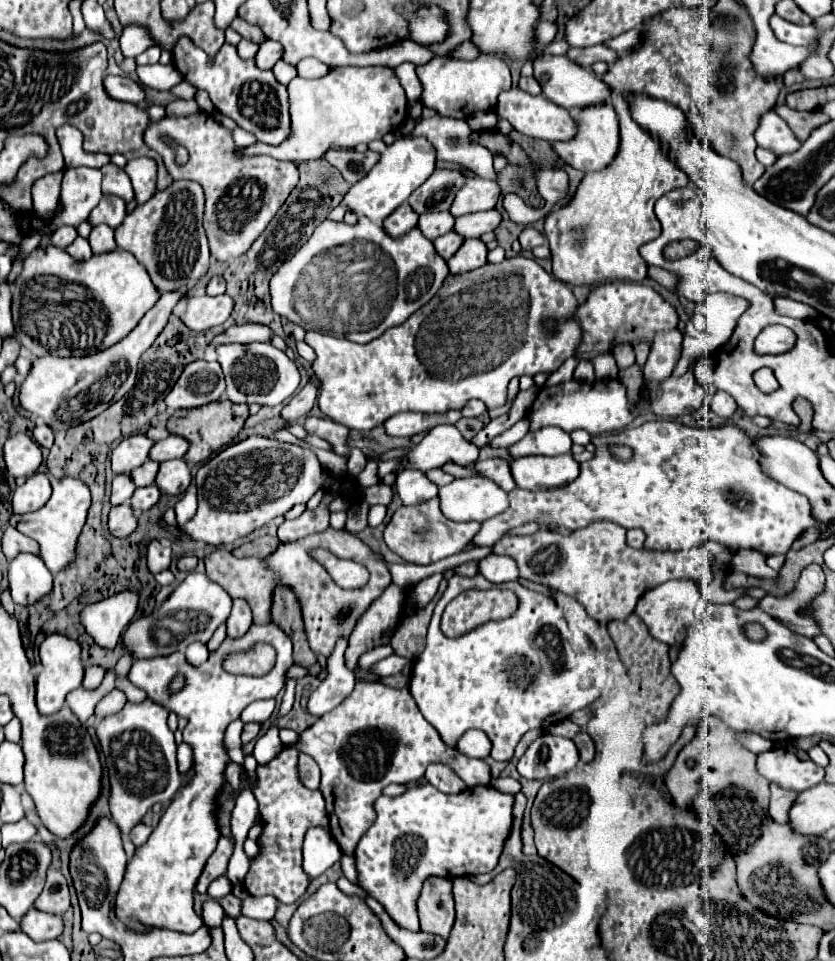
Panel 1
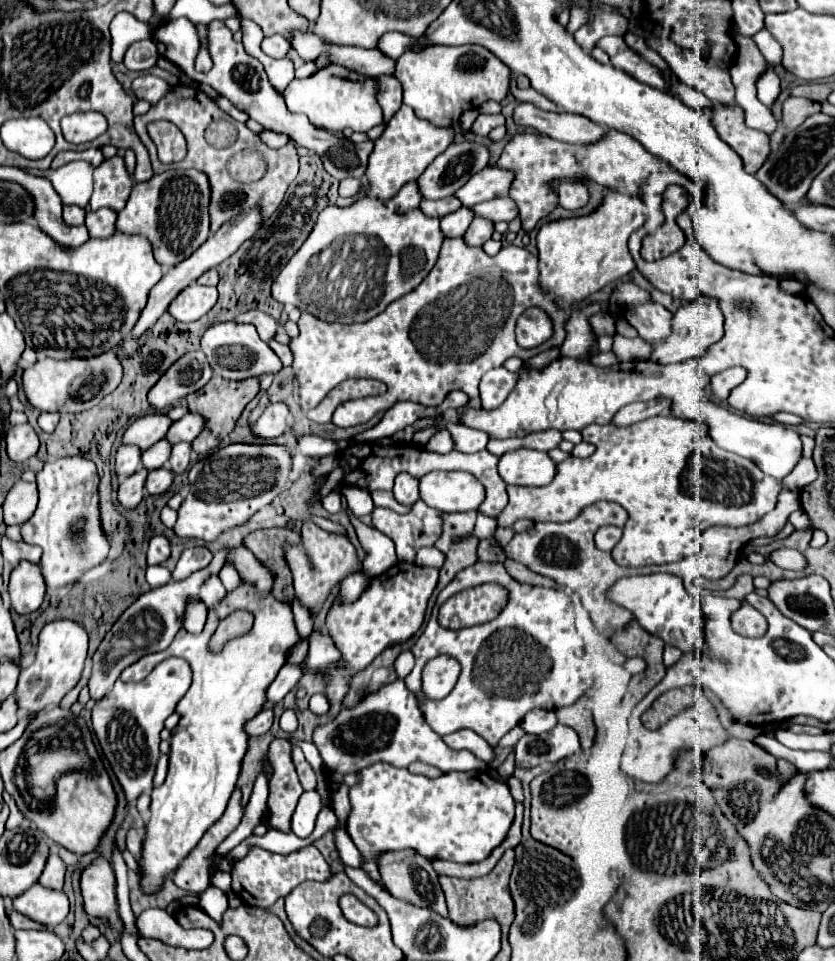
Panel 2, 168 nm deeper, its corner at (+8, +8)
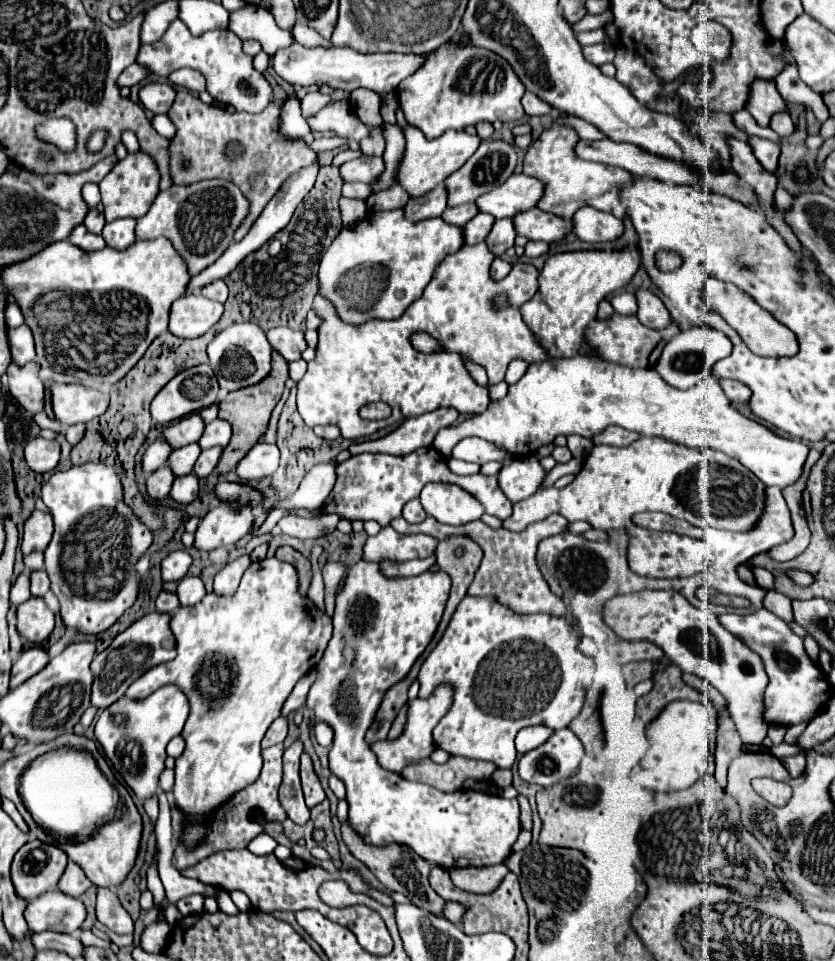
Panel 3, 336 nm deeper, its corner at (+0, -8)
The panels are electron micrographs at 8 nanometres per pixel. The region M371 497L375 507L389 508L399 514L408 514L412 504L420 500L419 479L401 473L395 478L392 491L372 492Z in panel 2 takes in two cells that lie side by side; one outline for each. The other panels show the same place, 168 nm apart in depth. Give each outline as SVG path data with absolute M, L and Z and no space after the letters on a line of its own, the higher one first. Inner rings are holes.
M401 473L395 478L392 491L399 504L412 507L412 504L420 500L419 479L410 474Z
M376 491L371 493L375 507L389 508L399 514L408 514L412 509L409 505L399 504L395 500L393 491Z

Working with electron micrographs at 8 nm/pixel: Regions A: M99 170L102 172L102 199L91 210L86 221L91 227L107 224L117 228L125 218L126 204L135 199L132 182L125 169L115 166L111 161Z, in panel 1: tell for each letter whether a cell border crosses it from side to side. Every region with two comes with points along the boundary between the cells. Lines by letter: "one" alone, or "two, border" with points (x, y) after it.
A: two, border (103, 194), (106, 192), (117, 195), (126, 203)

